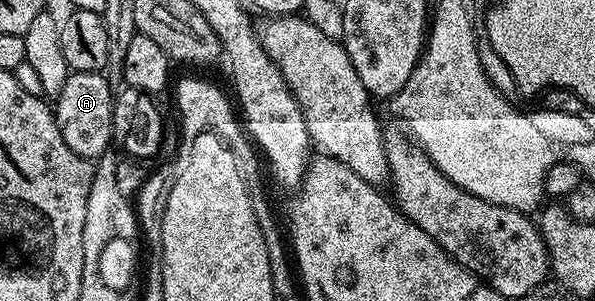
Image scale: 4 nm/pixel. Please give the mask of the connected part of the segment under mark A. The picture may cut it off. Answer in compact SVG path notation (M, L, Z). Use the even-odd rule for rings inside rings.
M72 72L65 87L55 98L54 113L62 138L74 154L90 161L98 160L110 148L111 102L113 88L102 72Z

